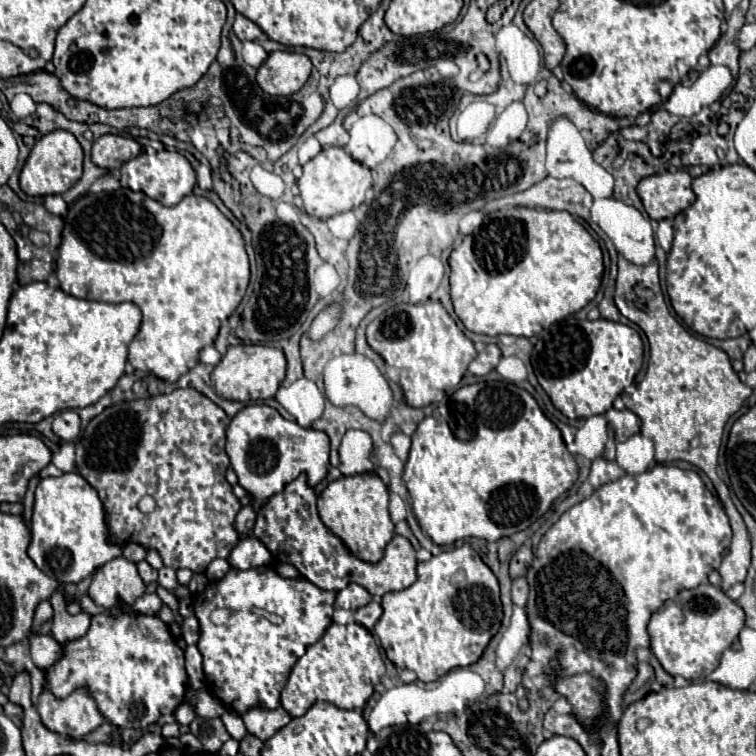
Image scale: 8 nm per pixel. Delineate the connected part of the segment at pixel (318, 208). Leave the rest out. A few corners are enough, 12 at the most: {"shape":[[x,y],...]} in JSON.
{"shape":[[322,148],[298,180],[308,216],[330,218],[364,202],[368,166]]}

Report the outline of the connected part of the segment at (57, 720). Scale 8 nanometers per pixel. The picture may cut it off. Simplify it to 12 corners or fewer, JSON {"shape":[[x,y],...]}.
{"shape":[[44,684],[38,714],[48,730],[84,738],[104,724],[88,688],[60,700]]}

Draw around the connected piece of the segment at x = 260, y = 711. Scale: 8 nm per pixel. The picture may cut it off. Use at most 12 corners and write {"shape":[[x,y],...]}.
{"shape":[[250,708],[242,720],[266,742],[292,718],[284,708]]}

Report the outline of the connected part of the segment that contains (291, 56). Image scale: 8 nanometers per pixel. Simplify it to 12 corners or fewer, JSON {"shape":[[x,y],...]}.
{"shape":[[278,50],[258,68],[266,94],[298,92],[312,62],[306,54]]}

